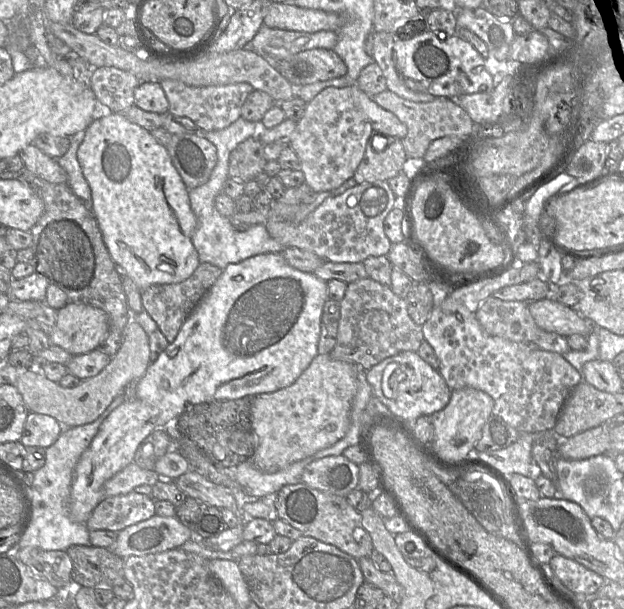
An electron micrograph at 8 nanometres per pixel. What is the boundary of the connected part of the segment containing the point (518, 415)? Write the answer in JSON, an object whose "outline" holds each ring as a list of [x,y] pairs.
{"outline":[[[434,305],[421,327],[439,359],[438,371],[449,388],[470,387],[486,392],[494,401],[492,414],[519,432],[552,430],[570,392],[583,381],[581,373],[561,354],[492,336],[470,311],[452,313]]]}

